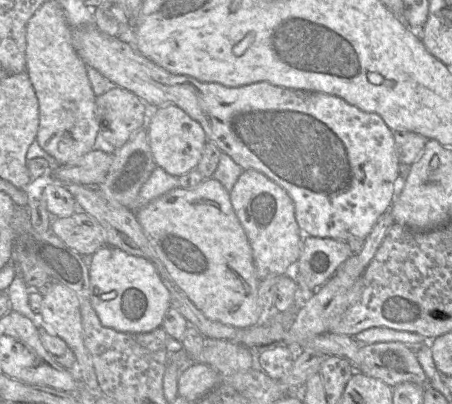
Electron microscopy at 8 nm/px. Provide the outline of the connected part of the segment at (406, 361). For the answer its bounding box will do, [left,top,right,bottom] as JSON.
[360,342,429,387]

